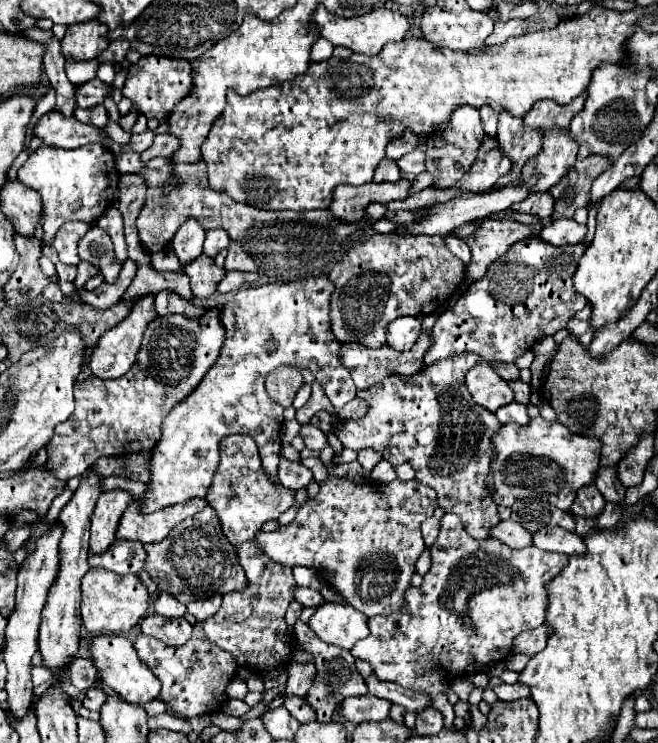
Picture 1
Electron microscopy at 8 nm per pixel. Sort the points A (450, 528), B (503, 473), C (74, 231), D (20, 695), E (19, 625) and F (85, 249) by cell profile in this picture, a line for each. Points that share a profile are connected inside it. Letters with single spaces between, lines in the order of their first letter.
A
B
C
D E
F

